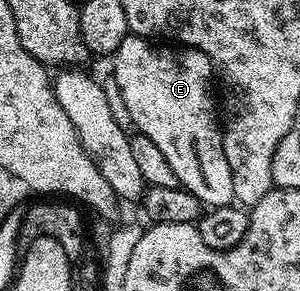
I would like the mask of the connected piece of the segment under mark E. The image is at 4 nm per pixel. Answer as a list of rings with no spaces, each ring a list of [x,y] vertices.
[[[128,34],[121,42],[121,46],[117,46],[113,63],[115,63],[115,84],[119,87],[119,96],[123,99],[123,108],[127,111],[127,116],[136,124],[138,135],[150,138],[158,148],[161,154],[165,154],[165,162],[169,162],[173,174],[177,174],[179,179],[179,187],[189,190],[197,199],[208,209],[224,208],[227,204],[235,204],[235,195],[233,194],[233,173],[229,170],[229,162],[225,159],[225,150],[223,149],[223,129],[221,127],[220,117],[217,115],[217,96],[211,93],[211,84],[213,88],[213,69],[209,58],[196,48],[186,46],[167,46],[171,48],[158,48],[158,43],[152,42],[150,39]]]

